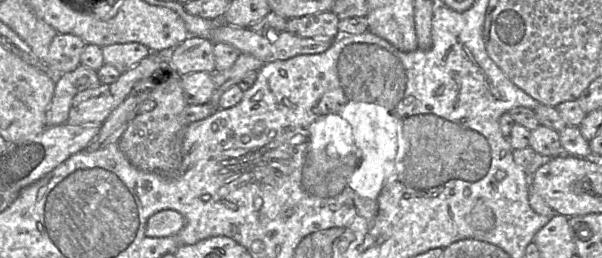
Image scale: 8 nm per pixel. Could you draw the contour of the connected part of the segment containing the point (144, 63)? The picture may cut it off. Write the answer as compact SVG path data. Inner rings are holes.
M151 52L135 66L122 72L115 82L101 83L95 88L77 93L72 100L67 123L102 124L111 112L126 99L134 85L158 68L158 63L166 59L166 54Z

